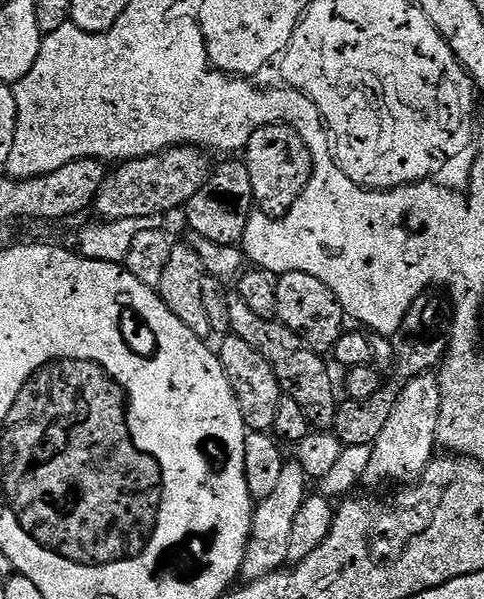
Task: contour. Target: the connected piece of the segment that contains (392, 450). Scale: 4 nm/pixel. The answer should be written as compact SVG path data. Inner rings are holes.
M423 375L405 382L392 415L388 415L388 423L384 423L384 431L380 431L370 446L372 460L366 468L365 484L386 485L395 481L395 486L402 487L421 481L422 474L436 456L439 423L440 387L437 376Z

